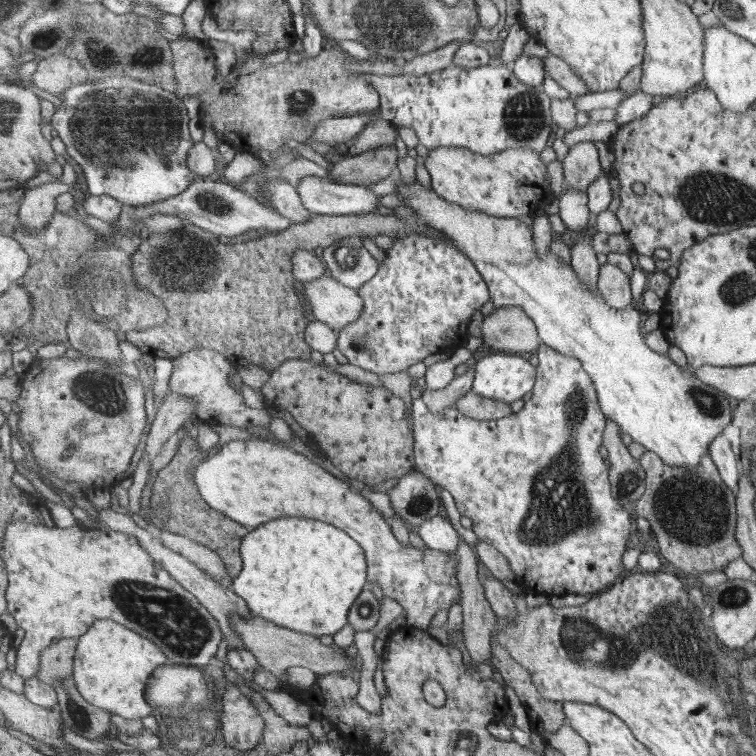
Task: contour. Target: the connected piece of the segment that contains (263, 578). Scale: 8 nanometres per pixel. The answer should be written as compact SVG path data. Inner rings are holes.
M291 517L277 518L273 522L267 522L264 525L258 526L245 535L244 540L245 542L241 546L241 556L245 558L245 568L243 568L243 572L239 573L239 576L233 579L233 589L235 593L242 596L246 604L249 604L248 608L254 614L259 614L259 616L275 622L275 624L287 626L291 630L316 637L332 636L347 626L352 606L366 589L368 584L367 576L369 576L367 574L367 556L365 556L364 547L352 535L347 534L345 530L341 530L341 527L333 526L317 519L303 520L303 518Z

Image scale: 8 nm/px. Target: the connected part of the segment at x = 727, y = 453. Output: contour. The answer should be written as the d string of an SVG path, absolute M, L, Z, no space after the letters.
M717 434L708 449L708 456L718 470L719 478L729 490L737 490L739 472L730 444L723 434Z

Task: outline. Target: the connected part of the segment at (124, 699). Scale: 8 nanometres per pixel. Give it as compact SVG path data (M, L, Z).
M97 620L80 637L77 647L72 675L79 692L89 704L105 708L111 714L128 719L151 716L153 708L149 706L145 692L153 672L169 660L168 655L157 646L113 620Z

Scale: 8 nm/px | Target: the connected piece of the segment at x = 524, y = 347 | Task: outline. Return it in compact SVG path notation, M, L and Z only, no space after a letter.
M519 305L497 307L490 316L483 316L481 335L482 341L489 347L511 355L528 356L543 344L536 323Z

